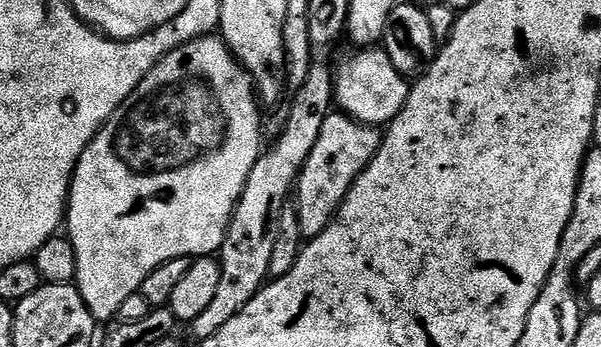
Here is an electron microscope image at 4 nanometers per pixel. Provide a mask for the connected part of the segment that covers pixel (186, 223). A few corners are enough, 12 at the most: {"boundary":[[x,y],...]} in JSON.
{"boundary":[[222,36],[160,57],[85,147],[73,284],[114,322],[218,254],[264,148]]}

